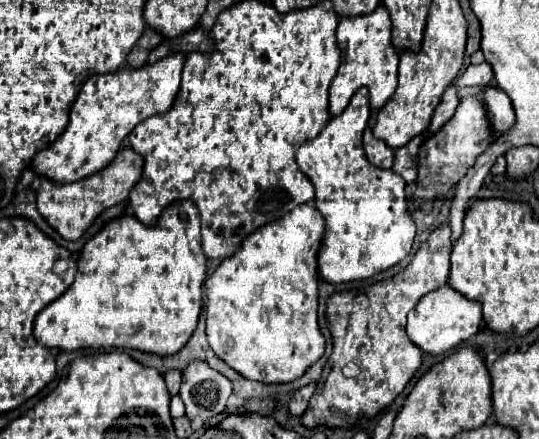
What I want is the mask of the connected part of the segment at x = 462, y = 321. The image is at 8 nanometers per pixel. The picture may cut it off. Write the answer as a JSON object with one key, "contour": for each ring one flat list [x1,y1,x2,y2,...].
{"contour":[[447,284,431,290,429,294,425,294,417,306,409,312,407,318,407,334,409,338,415,340,415,344,429,354,445,354,451,348,455,348,457,344,469,340,481,326,483,322,483,312,481,312,481,304,477,304,475,300,467,300,465,296,461,296,457,290,449,288]]}

